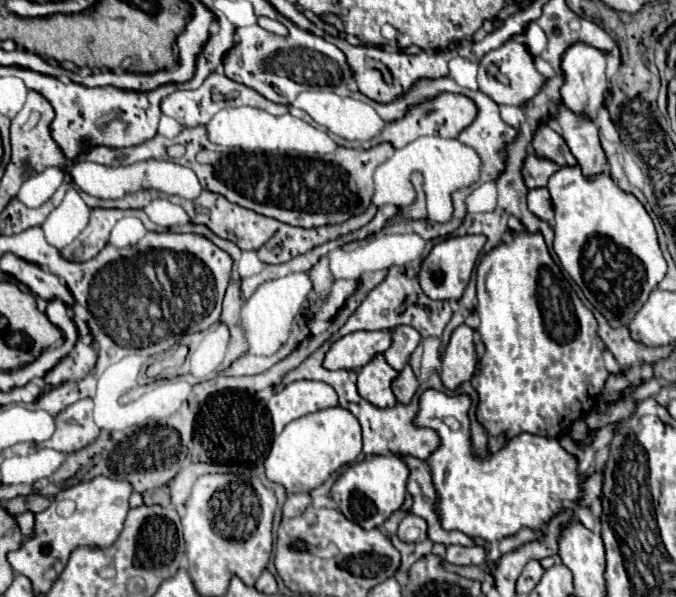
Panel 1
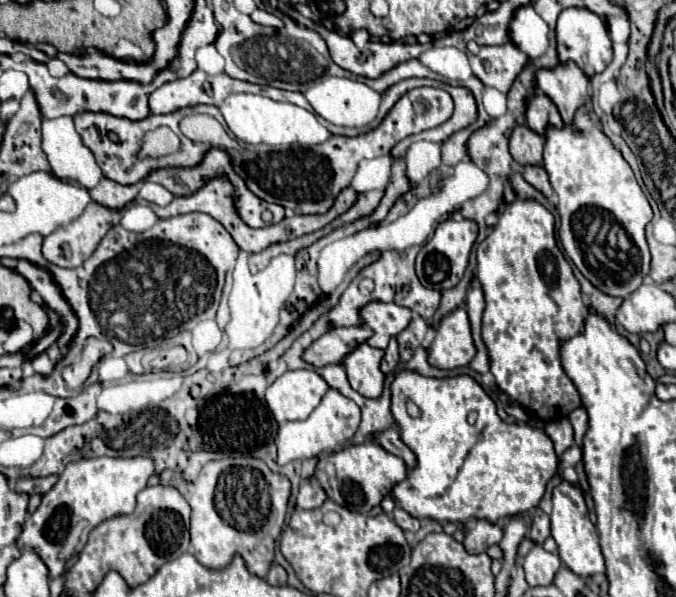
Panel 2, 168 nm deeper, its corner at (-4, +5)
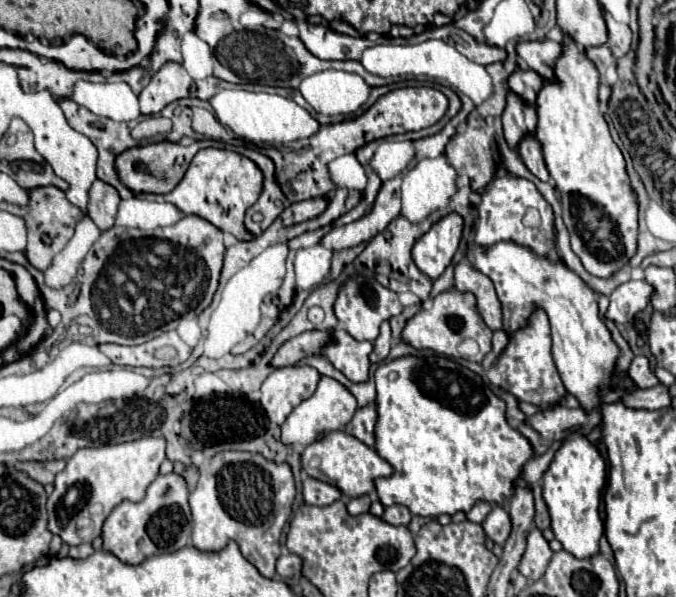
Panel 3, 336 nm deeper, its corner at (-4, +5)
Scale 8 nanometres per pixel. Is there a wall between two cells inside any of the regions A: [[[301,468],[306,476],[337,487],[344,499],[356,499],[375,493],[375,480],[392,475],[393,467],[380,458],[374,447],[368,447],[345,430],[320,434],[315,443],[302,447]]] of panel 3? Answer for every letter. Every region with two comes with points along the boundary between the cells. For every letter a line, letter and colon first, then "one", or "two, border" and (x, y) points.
A: one

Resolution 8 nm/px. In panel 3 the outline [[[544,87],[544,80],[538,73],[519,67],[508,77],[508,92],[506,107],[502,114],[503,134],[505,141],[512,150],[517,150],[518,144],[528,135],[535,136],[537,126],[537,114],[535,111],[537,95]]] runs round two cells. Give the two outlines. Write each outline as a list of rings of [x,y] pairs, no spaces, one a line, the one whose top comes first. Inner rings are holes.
[[[519,67],[508,77],[508,88],[519,95],[524,104],[535,108],[537,95],[544,87],[544,80],[538,73]]]
[[[508,92],[506,107],[502,114],[503,134],[505,141],[512,150],[528,135],[535,136],[537,114],[535,108],[524,104],[519,95]]]

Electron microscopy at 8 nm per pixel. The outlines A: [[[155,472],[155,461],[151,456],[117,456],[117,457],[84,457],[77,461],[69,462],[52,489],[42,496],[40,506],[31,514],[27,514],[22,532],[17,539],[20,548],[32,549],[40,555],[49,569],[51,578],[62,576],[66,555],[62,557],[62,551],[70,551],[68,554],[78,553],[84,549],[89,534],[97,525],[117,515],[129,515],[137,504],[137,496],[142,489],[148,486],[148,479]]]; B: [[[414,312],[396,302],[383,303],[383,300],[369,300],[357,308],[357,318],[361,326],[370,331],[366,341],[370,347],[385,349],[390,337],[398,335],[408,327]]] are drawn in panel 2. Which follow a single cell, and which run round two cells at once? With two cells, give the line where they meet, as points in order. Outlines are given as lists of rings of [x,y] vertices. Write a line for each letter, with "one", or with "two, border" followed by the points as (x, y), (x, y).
A: one
B: one

